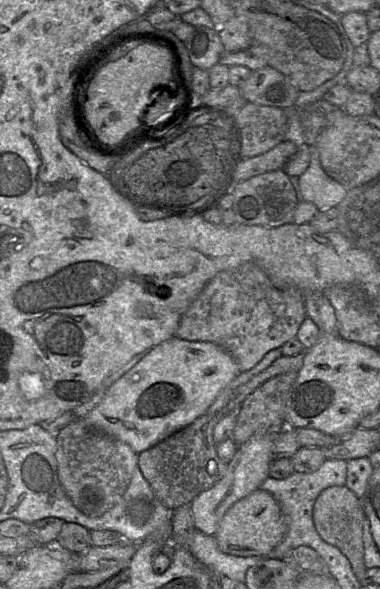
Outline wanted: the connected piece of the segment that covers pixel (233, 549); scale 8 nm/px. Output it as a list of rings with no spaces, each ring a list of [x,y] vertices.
[[[258,489],[235,503],[221,520],[215,538],[226,554],[240,557],[265,557],[284,539],[287,519],[276,499]]]

